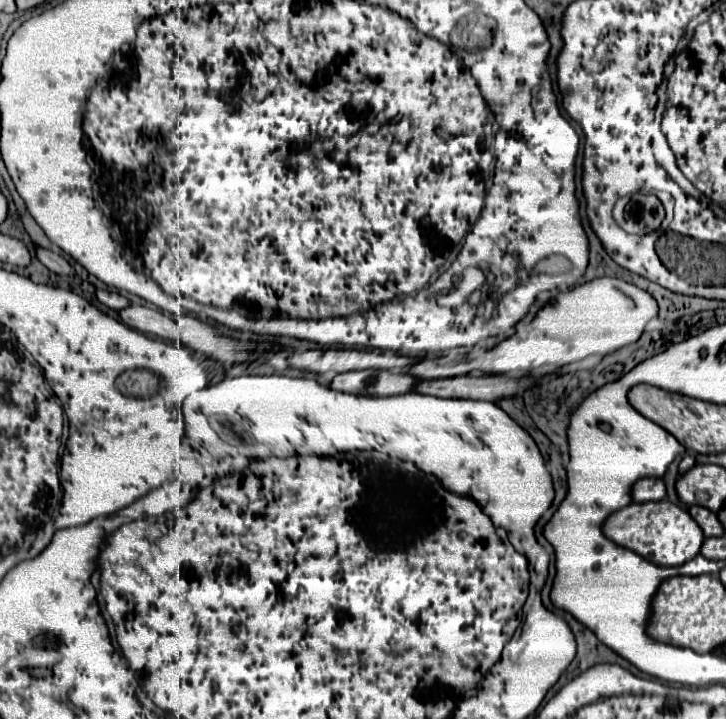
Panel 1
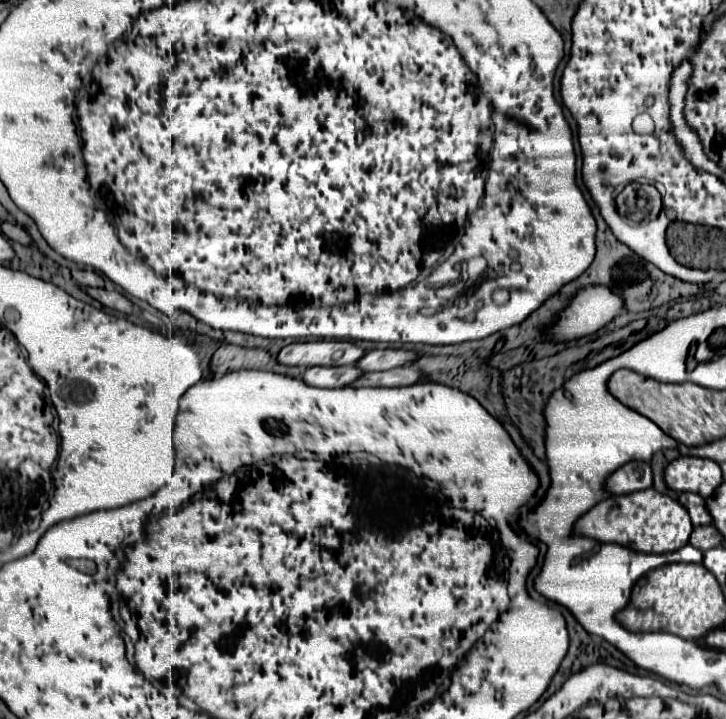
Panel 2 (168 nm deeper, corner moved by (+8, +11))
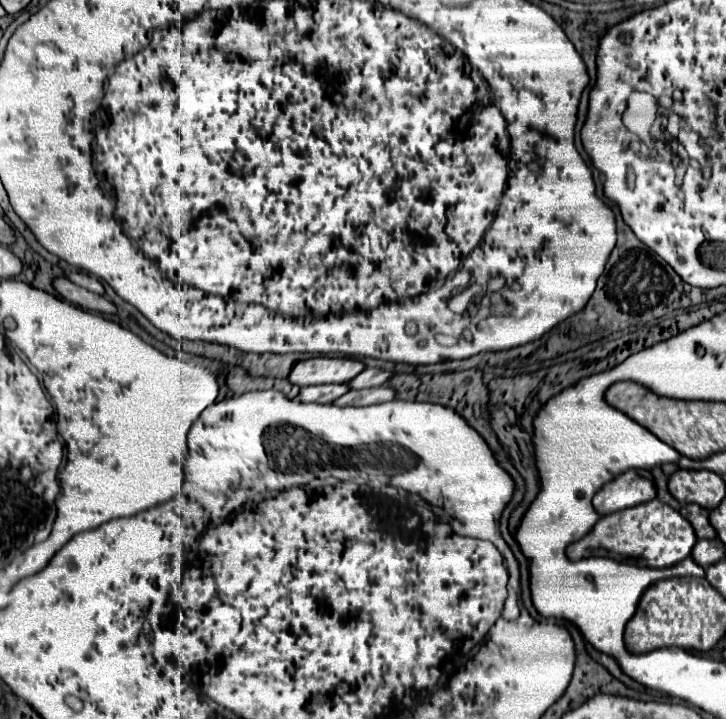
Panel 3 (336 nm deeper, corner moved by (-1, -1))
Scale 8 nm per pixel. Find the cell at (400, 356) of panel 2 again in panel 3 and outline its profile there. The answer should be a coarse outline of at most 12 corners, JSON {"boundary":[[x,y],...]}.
{"boundary":[[366,368],[348,386],[352,390],[382,386],[392,374]]}

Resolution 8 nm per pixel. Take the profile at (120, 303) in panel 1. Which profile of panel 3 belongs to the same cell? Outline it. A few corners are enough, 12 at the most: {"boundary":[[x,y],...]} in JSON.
{"boundary":[[68,272],[68,278],[78,286],[104,294],[100,280],[84,272]]}

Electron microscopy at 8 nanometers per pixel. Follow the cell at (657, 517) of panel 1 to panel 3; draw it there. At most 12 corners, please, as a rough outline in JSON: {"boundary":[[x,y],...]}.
{"boundary":[[668,504],[602,516],[566,548],[570,560],[610,554],[664,568],[696,534]]}

